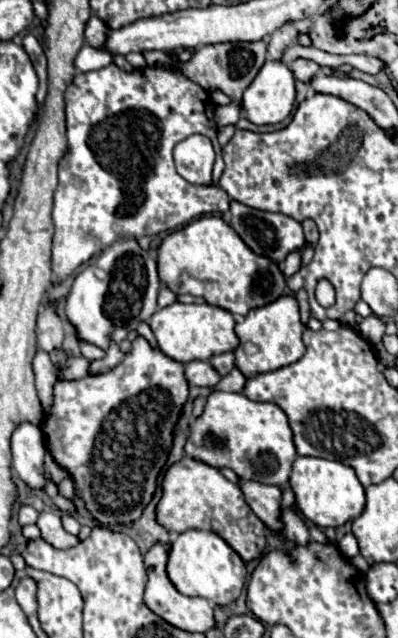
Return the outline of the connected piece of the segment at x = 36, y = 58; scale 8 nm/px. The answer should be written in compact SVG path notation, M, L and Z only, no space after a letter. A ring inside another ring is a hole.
M26 35L22 39L22 45L24 45L28 57L32 59L32 65L36 69L36 73L38 73L38 79L40 79L40 87L38 87L38 93L36 93L36 101L38 101L38 105L42 109L44 99L46 99L46 57L44 57L44 49L42 49L40 41L34 35Z

